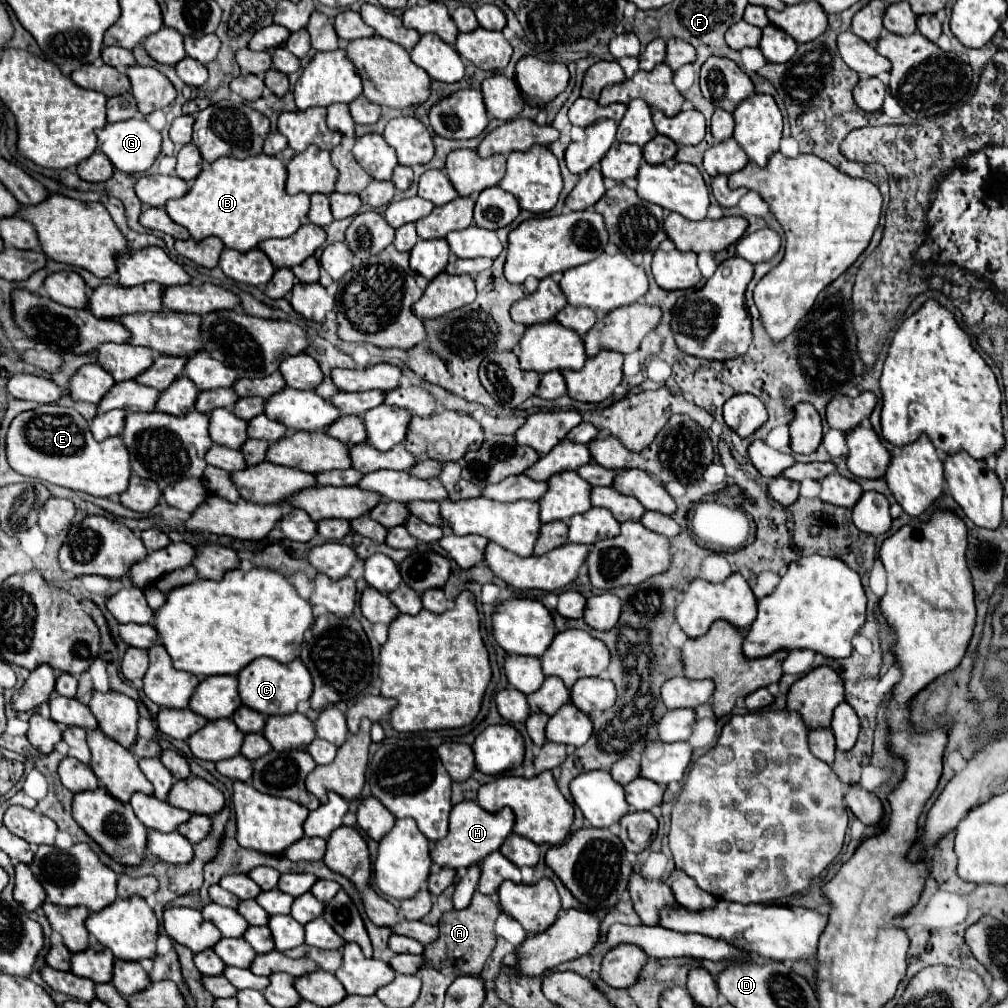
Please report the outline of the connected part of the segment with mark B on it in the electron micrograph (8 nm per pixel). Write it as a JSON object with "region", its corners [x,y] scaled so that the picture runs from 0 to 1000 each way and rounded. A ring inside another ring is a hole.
{"region":[[[263,152],[245,158],[219,156],[201,166],[201,170],[195,174],[191,186],[186,189],[184,195],[166,201],[166,211],[174,221],[182,223],[191,237],[203,237],[207,233],[213,233],[223,241],[223,245],[243,251],[263,237],[291,233],[303,219],[307,211],[307,193],[303,191],[287,193],[283,189],[283,178],[285,178],[283,164],[275,156],[267,156]]]}

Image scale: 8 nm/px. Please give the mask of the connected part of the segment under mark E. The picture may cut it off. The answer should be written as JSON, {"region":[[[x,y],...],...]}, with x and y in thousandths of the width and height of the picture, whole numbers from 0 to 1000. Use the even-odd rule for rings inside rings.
{"region":[[[57,400],[39,402],[33,408],[19,410],[7,426],[7,457],[13,467],[41,477],[82,487],[94,493],[118,491],[126,485],[130,463],[128,447],[120,434],[108,434],[100,439],[92,436],[86,418],[72,406]]]}

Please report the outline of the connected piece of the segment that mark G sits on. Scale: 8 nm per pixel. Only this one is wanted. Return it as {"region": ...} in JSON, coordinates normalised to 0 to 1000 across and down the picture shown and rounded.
{"region":[[[144,118],[106,122],[96,136],[98,148],[124,172],[144,172],[160,150],[160,134]]]}

